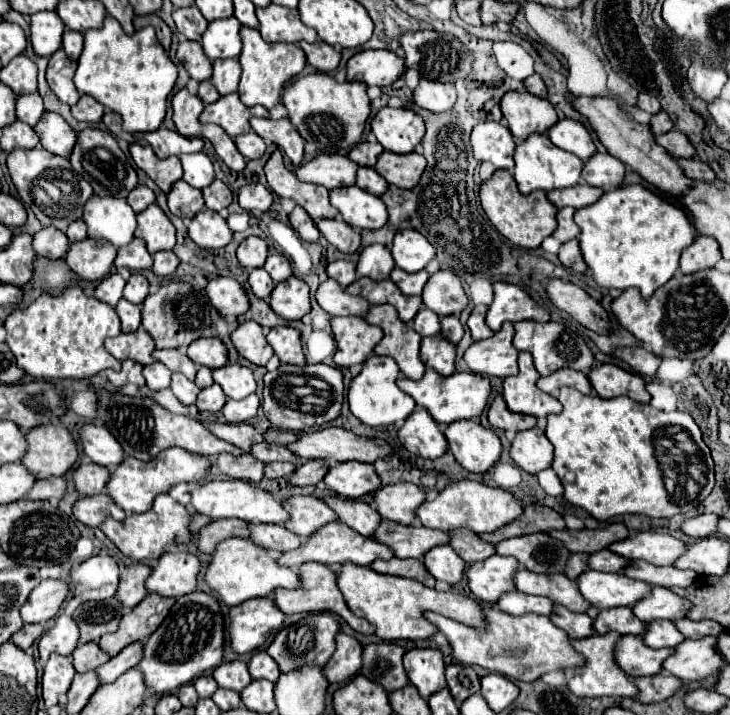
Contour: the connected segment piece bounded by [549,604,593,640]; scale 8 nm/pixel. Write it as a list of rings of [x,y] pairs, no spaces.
[[[557,604],[549,618],[555,626],[563,628],[571,640],[581,640],[581,638],[587,638],[593,634],[593,618],[589,618],[587,614],[571,612],[565,606]]]

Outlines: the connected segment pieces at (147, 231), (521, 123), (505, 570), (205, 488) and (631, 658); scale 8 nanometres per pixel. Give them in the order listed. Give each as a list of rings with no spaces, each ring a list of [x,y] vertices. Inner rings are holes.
[[[151,204],[147,210],[137,214],[135,236],[145,240],[149,254],[173,250],[175,246],[175,226],[157,204]]]
[[[529,92],[505,94],[505,98],[501,98],[501,112],[517,142],[523,142],[529,134],[535,132],[547,134],[549,128],[559,120],[555,108],[547,100]]]
[[[495,554],[467,568],[469,588],[477,596],[477,600],[495,604],[501,598],[501,594],[515,590],[513,576],[517,570],[519,570],[517,558]]]
[[[215,480],[215,482],[205,482],[197,490],[191,492],[191,508],[199,514],[207,514],[213,520],[219,518],[241,518],[251,524],[259,522],[269,522],[269,524],[285,524],[289,520],[289,512],[281,506],[277,498],[273,498],[269,492],[251,486],[249,482],[243,480]]]
[[[621,636],[617,642],[617,664],[629,676],[655,676],[663,670],[665,658],[673,654],[673,648],[649,648],[641,636]]]

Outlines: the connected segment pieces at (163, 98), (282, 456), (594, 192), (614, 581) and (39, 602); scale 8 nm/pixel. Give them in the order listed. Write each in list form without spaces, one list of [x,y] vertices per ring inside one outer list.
[[[107,16],[103,28],[85,32],[85,48],[77,64],[77,90],[121,114],[125,132],[153,132],[161,126],[167,112],[167,96],[177,80],[177,66],[155,38],[153,28],[147,26],[133,36],[127,36],[119,22],[113,16]]]
[[[261,442],[261,444],[255,444],[253,448],[251,448],[251,452],[253,452],[253,456],[257,458],[257,460],[261,460],[261,462],[293,462],[293,464],[297,464],[301,458],[299,456],[295,456],[289,448],[285,448],[285,446],[277,446],[277,444],[267,444],[267,442]]]
[[[577,184],[577,186],[571,186],[571,188],[547,192],[547,198],[557,208],[571,206],[571,208],[579,210],[579,208],[585,208],[585,206],[595,204],[601,198],[601,194],[603,194],[603,190],[597,190],[597,188],[589,186],[589,184]]]
[[[587,570],[577,580],[581,594],[597,608],[617,608],[617,606],[635,606],[641,598],[651,592],[651,586],[627,578],[625,574],[607,574],[597,570]]]
[[[51,578],[41,580],[41,584],[31,592],[31,596],[21,608],[23,622],[29,624],[49,622],[59,612],[67,594],[69,594],[69,586],[65,580],[51,580]]]

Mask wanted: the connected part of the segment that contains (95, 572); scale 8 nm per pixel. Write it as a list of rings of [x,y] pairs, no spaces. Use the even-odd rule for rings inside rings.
[[[97,554],[71,570],[73,596],[83,600],[105,600],[117,592],[119,566],[107,554]]]

